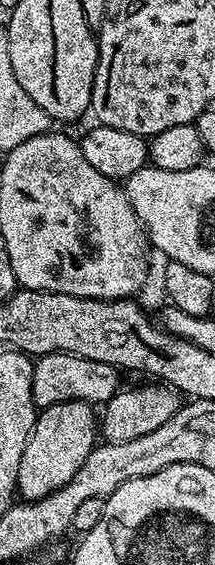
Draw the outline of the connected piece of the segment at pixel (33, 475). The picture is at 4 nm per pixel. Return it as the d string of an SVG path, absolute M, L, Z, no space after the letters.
M72 400L45 407L35 417L34 427L28 436L24 456L20 456L17 493L27 502L35 502L68 484L72 476L94 451L100 434L100 422L95 407L89 402Z

